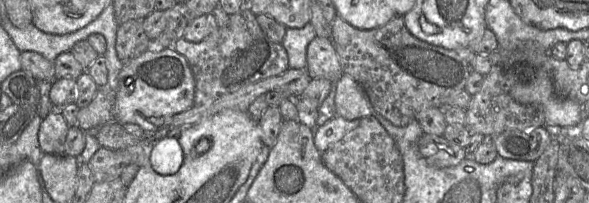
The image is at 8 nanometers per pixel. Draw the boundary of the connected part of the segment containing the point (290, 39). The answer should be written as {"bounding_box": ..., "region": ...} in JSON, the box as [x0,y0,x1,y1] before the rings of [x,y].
{"bounding_box":[282,22,316,70],"region":[[[311,22],[300,29],[286,29],[282,46],[287,51],[290,69],[307,70],[307,47],[316,36],[315,28]]]}

